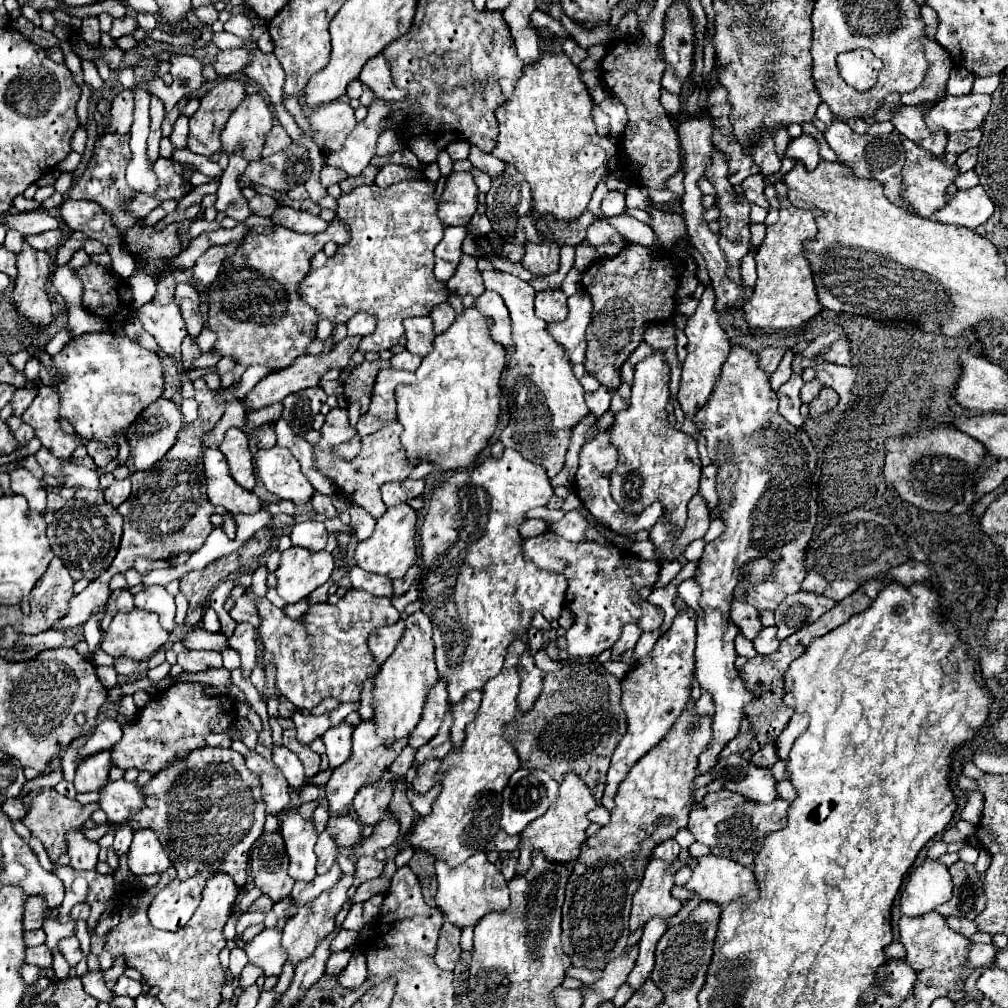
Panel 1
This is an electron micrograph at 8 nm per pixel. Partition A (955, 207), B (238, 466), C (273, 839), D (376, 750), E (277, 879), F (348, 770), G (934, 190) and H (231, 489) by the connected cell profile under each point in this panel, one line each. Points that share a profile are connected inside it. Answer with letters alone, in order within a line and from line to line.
A
B
C E
D F
G
H

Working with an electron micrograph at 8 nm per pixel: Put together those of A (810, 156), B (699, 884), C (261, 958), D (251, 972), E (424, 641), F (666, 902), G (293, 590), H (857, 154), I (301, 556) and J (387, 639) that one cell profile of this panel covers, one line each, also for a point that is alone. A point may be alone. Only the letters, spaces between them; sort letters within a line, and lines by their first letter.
A
B
C
D
E
F
G I
H
J

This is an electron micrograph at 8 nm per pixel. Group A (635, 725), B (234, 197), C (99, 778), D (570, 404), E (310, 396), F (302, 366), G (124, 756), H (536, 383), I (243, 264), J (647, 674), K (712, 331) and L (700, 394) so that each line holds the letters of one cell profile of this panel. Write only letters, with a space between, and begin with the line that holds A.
A J
B
C
D H
E
F
G
I
K L

